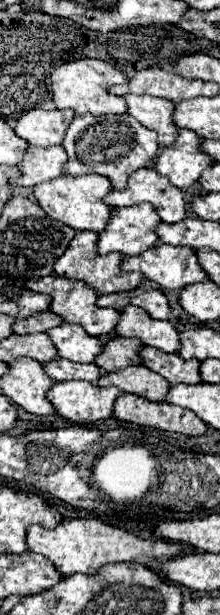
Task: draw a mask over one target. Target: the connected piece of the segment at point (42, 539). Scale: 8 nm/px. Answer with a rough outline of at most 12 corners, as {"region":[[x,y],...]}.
{"region":[[98,518],[30,526],[26,546],[64,578],[114,562],[164,562],[180,544]]}

